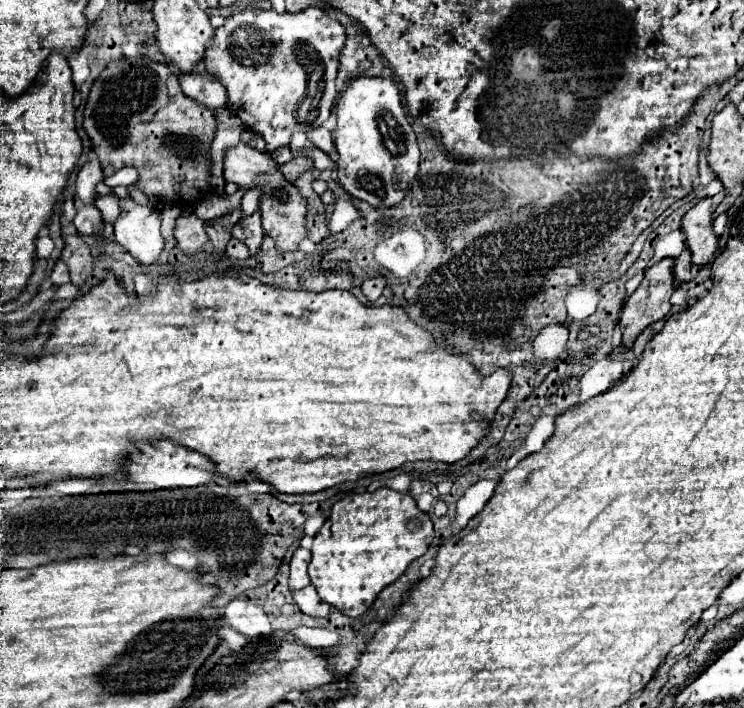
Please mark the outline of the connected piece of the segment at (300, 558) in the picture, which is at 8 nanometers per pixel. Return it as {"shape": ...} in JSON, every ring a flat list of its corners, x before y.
{"shape":[[298,547,292,555,290,561,290,589,296,591,300,587,310,585,310,577,308,577,308,563,310,563,310,551]]}

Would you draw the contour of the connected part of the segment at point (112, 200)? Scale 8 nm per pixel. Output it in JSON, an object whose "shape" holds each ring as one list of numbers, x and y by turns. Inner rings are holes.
{"shape":[[98,195,96,199,96,207,100,209,104,221,114,223,120,217,120,199,116,195]]}

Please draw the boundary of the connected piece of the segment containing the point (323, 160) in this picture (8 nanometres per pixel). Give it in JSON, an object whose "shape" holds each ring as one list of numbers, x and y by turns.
{"shape":[[306,147,306,149,302,149,302,151,298,151,296,155,308,155,308,157,312,157,314,159,314,167,318,169,318,171,324,171,324,169,330,169,330,171,334,171,336,169,336,163,326,155,326,153,322,153,320,149,316,149,316,147]]}

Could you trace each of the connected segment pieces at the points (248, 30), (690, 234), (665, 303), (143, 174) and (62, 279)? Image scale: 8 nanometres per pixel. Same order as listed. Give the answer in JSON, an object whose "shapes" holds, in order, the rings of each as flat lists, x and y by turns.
{"shapes":[[[308,7,308,9,304,9,302,13,284,13,284,15,276,13,274,9,270,9,270,11,264,11,264,9,246,9,246,11,232,13,230,17,226,17,226,23,224,23,220,29,216,29,216,39,214,39,214,41,210,43,210,47,206,49,204,65,206,65,208,73,216,75,216,77,222,81,222,85,226,87,228,97,230,97,228,105,232,107,232,111,242,119,242,123,244,123,250,131,256,131,258,135,264,137,264,141,266,141,266,151,272,153,272,151,278,149,280,145,288,145,288,143,290,143,290,137,292,137,294,133,298,133,298,131,308,133,308,131,320,127,324,119,328,119,328,115,330,115,330,111,332,111,332,105,336,103,336,97,338,97,338,91,336,91,336,87,334,87,334,81,336,81,338,65,340,65,340,63,338,63,338,57,340,57,340,51,342,51,344,43,346,43,346,31,344,31,344,27,340,25,340,21,332,19,332,17,330,17,324,9,320,9,320,7]],[[724,191,712,197,704,197,682,219,686,245,692,251,694,265,706,265,718,251,718,235,712,229,712,213,722,199]],[[666,257,658,263,654,263,650,269,646,269,646,277,640,283,640,287,628,297,628,301,624,303,622,315,620,315,620,325,622,325,622,343,626,347,632,347,634,339,654,321,664,319,672,305,670,305,670,295,674,291,674,277,672,277,672,257]],[[144,57,112,61,92,85,84,111,84,129,92,141,106,177,114,175,114,171,126,165,136,167,140,175,140,179,134,183,136,189,148,197,154,197,156,201,174,203,178,207,192,207,212,191,210,145,216,133,216,117,210,109,194,99,188,99,180,91,178,75,166,63,156,63,154,59]],[[62,261,56,263,56,267,54,267,52,275,50,275,50,281,52,281,56,287,60,287,60,285,64,285,64,283,70,281,70,277,68,277,68,267,66,267]]]}

